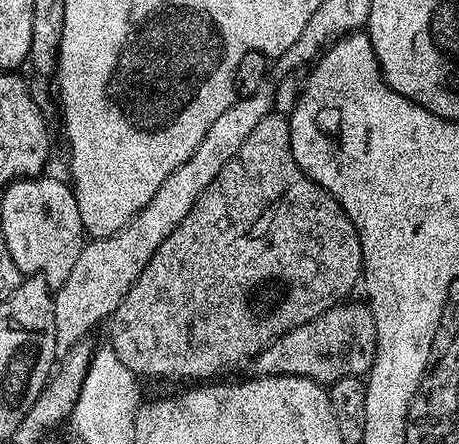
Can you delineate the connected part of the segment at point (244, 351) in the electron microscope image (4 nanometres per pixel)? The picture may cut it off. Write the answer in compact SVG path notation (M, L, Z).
M271 112L241 143L241 151L221 167L221 175L201 191L201 199L193 203L189 215L177 223L177 227L157 247L153 259L141 271L141 275L129 287L125 299L117 307L117 311L109 318L111 325L111 341L109 347L133 371L140 379L146 377L199 377L195 379L211 379L214 373L219 373L222 369L231 369L234 365L239 365L242 361L250 362L254 357L269 344L276 341L281 335L285 335L293 327L301 327L313 319L317 319L325 311L329 311L335 305L340 304L350 295L360 284L363 276L363 248L359 242L357 231L349 219L347 212L333 199L333 195L327 189L322 189L309 175L301 171L297 159L293 159L293 147L291 146L291 123L284 114Z

